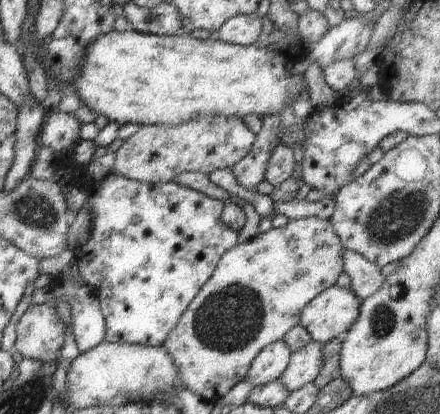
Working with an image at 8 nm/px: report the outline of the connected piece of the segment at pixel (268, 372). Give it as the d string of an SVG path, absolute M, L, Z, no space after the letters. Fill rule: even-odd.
M282 340L267 345L250 364L244 380L253 387L278 381L288 367L292 354Z

